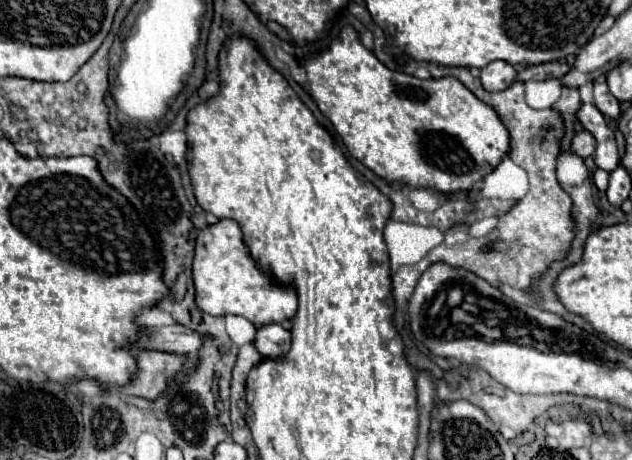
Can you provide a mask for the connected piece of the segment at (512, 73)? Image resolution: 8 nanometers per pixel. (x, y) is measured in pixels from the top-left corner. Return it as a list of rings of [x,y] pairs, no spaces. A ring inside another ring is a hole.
[[[495,60],[481,70],[479,78],[487,92],[499,92],[509,88],[515,82],[515,76],[517,76],[517,70],[509,62]]]

